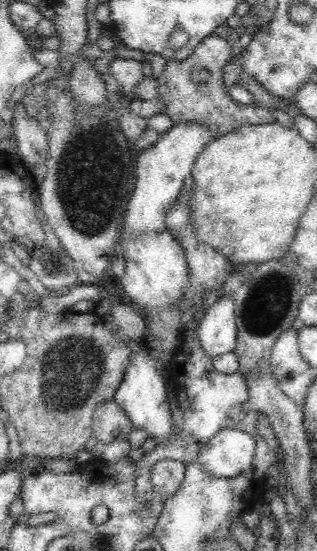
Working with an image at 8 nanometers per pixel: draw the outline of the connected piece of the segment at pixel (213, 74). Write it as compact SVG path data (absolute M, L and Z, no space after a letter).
M211 34L198 44L184 59L169 59L156 80L165 113L171 116L173 124L197 121L203 123L213 138L220 137L241 128L241 126L267 124L275 121L272 110L261 104L251 106L236 103L223 87L223 66L233 57L231 44L227 39Z

